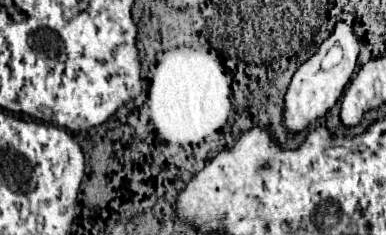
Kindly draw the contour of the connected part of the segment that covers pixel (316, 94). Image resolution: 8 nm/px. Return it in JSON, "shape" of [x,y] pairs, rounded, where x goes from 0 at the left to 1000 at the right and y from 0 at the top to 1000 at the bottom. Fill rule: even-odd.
{"shape":[[[876,94],[860,153],[834,179],[829,213],[798,247],[762,315],[746,391],[736,409],[736,468],[731,468],[731,536],[762,570],[798,545],[824,502],[839,502],[876,417],[891,391],[891,366],[907,349],[922,264],[927,264],[933,179],[917,153],[912,119],[896,94]]]}

